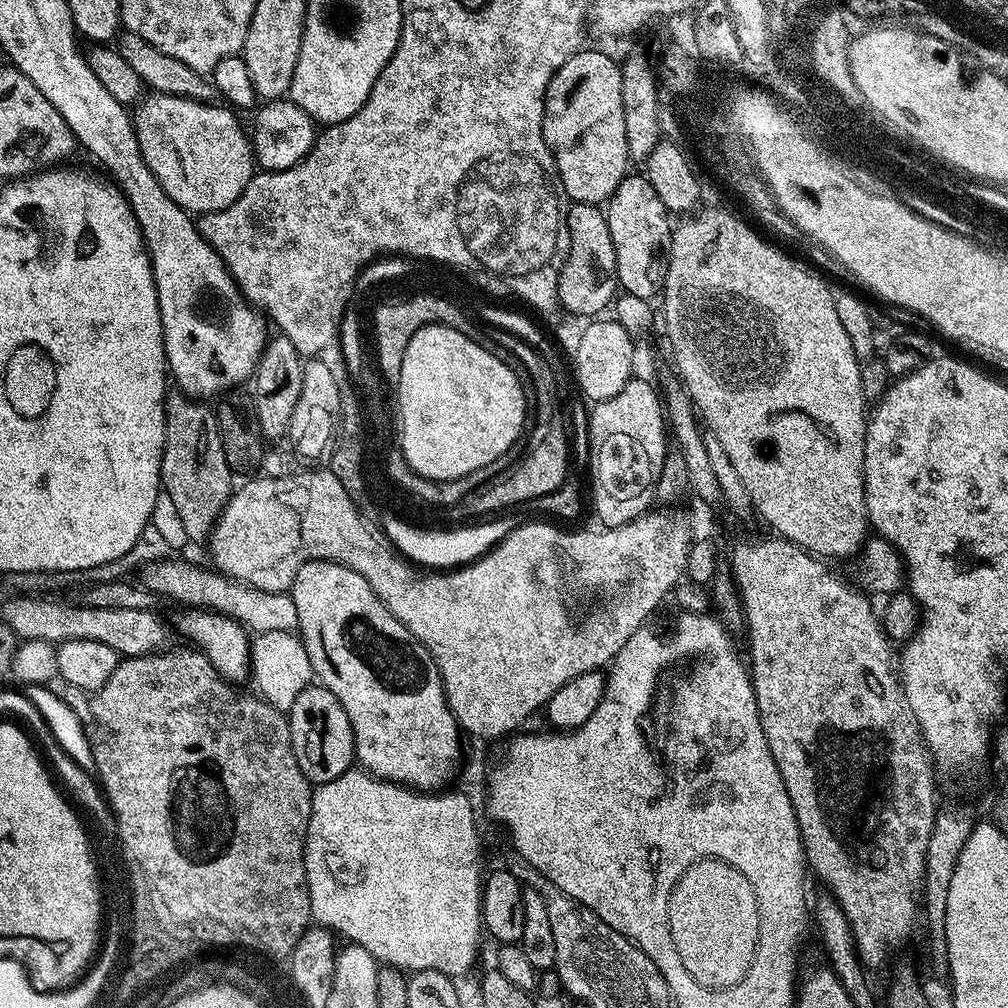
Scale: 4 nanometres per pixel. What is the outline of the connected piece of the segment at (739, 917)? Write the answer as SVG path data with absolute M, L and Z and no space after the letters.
M712 857L693 861L668 896L667 920L675 950L699 985L733 988L749 972L760 943L760 903L753 884L736 867Z

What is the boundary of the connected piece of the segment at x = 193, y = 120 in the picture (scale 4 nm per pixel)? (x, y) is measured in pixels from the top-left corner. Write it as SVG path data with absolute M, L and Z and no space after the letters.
M158 92L145 95L134 108L136 137L146 166L150 166L154 178L162 190L166 190L168 197L189 214L217 212L230 206L239 198L242 190L246 190L254 175L249 133L240 129L235 116L237 113L231 107L219 108L218 105L216 102L203 104L200 100Z

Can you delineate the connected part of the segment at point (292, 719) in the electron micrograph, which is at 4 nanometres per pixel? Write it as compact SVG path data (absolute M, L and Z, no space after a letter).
M323 686L304 688L302 694L294 698L294 706L287 709L286 715L298 766L313 785L330 782L353 767L356 743L352 737L350 718L332 691Z

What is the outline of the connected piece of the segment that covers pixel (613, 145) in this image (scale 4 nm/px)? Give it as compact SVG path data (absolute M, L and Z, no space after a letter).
M577 50L553 74L544 95L544 137L556 160L564 195L577 204L603 205L629 171L621 65L604 52Z

